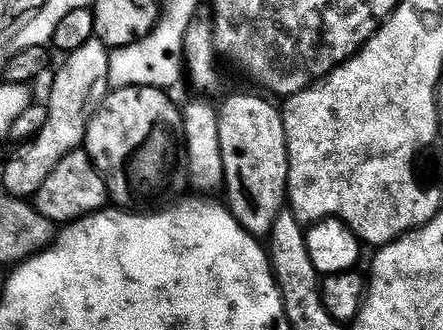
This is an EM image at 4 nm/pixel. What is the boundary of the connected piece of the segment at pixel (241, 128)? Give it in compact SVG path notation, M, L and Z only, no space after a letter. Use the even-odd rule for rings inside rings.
M259 95L229 96L223 107L218 108L218 116L226 206L232 217L250 235L267 237L270 236L277 217L285 211L289 165L283 112L270 103L270 98ZM244 185L247 191L243 191Z

